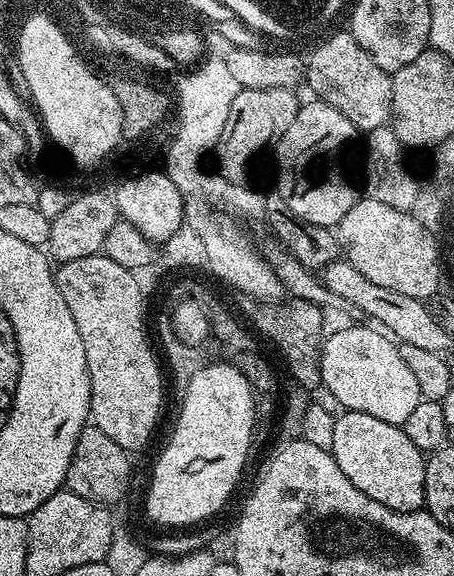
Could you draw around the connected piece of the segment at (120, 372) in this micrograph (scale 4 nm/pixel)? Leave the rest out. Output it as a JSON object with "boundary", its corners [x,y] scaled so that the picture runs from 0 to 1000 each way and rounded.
{"boundary":[[[227,441],[163,448],[132,458],[119,477],[137,519],[145,531],[154,531],[154,552],[163,552],[172,580],[181,580],[181,608],[189,608],[189,635],[198,649],[200,734],[284,788],[300,788],[306,778],[324,774],[352,722],[352,700],[361,694],[361,660],[352,655],[357,632],[352,625],[344,627],[346,606],[335,606],[326,592],[328,557],[326,563],[317,557],[322,509],[306,502],[293,467],[260,462],[260,455],[242,455],[242,448]]]}

